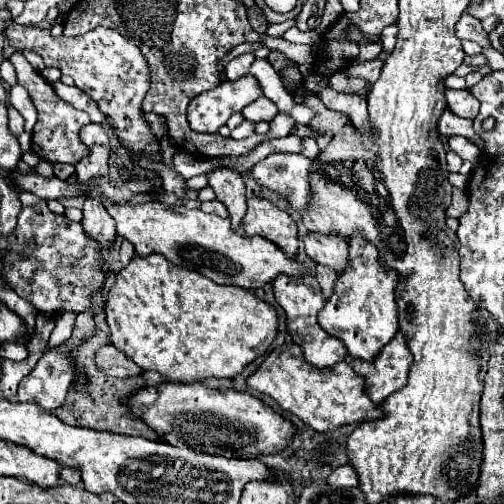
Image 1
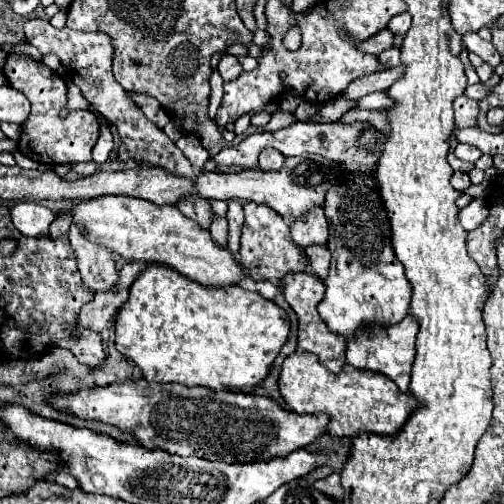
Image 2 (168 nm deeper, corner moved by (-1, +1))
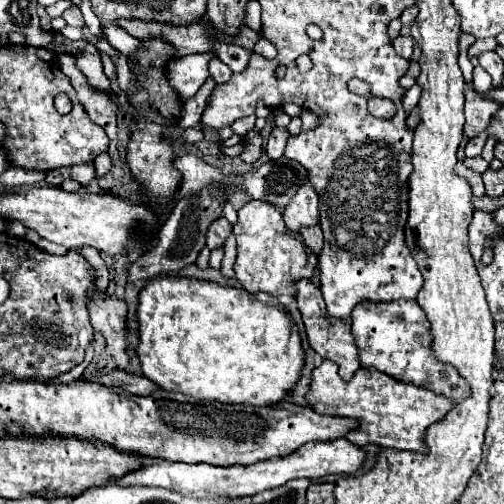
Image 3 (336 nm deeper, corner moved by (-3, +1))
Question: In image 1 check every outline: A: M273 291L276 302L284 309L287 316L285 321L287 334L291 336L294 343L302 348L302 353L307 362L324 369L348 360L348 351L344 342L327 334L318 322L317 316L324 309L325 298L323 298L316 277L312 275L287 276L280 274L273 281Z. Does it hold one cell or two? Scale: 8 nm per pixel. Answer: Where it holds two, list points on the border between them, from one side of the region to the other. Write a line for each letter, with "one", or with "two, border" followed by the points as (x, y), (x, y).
A: one

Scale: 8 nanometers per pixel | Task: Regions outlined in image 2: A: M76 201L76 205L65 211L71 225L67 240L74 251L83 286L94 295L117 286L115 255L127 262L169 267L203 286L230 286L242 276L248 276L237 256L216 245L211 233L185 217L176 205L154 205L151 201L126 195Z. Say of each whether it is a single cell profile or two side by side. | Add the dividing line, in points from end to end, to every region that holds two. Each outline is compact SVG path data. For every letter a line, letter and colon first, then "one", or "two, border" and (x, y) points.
A: two, border (71, 225), (74, 225), (88, 240), (100, 244), (114, 255)

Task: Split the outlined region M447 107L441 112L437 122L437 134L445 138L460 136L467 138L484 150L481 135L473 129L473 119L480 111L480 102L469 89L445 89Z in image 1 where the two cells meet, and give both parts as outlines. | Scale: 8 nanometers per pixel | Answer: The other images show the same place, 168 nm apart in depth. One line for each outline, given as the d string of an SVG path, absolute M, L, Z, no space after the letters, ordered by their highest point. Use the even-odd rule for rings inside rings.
M447 88L445 89L445 97L447 107L462 118L474 119L480 111L480 102L469 92L469 89Z
M448 107L441 112L441 116L438 119L437 134L445 138L451 136L467 138L468 141L476 144L480 151L484 150L484 141L481 135L477 134L473 129L473 119L462 118L454 114Z

